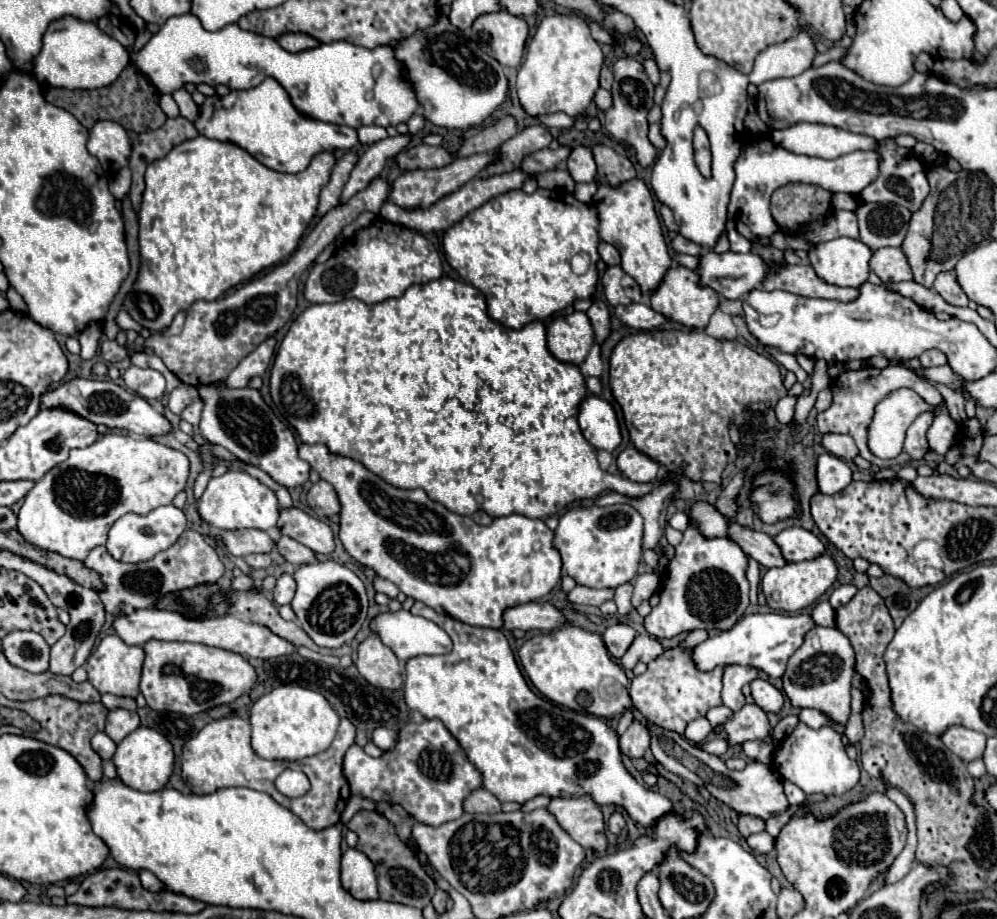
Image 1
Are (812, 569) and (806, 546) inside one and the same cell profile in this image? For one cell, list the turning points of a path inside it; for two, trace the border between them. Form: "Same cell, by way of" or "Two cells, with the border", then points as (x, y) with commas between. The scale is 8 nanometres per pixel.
Two cells, with the border (788, 563), (816, 560), (817, 558), (819, 558), (819, 556), (824, 556), (826, 553)

